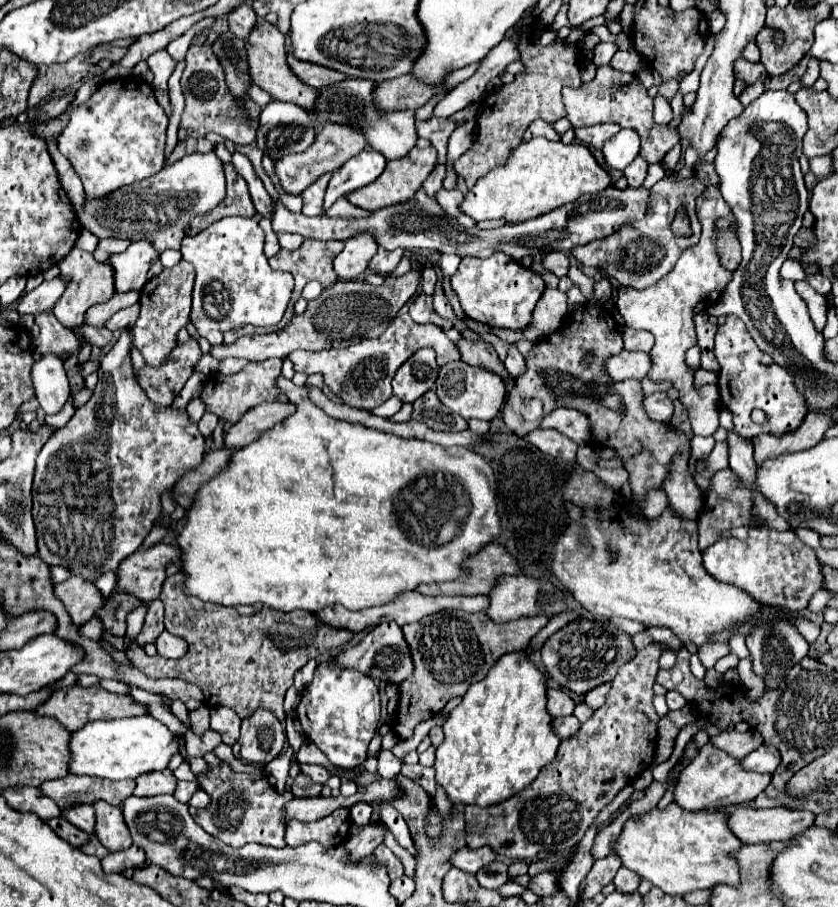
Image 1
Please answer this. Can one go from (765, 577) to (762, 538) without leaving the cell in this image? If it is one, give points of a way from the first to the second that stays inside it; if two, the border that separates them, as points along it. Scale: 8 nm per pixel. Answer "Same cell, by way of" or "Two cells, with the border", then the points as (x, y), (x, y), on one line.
Same cell, by way of (763, 557)

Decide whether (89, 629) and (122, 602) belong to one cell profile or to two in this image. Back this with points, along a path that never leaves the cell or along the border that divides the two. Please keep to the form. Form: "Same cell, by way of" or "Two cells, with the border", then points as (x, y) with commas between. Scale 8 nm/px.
Two cells, with the border (97, 616), (101, 619), (106, 632)

